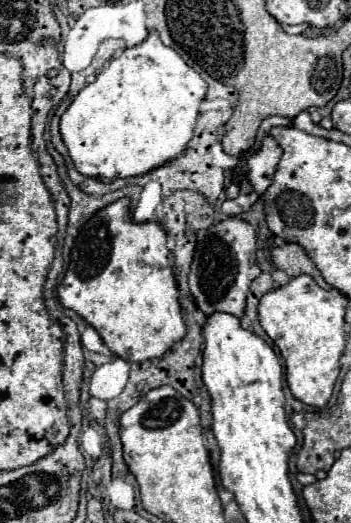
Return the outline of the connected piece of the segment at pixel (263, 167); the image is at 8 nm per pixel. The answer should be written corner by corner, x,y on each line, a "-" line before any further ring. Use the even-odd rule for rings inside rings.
266,136
264,142
262,142
262,148
256,154
246,158
250,184
262,184
262,192
264,192
268,188
270,180
272,180
272,174
276,170
280,154
282,152
280,152
278,144
274,142
274,138

